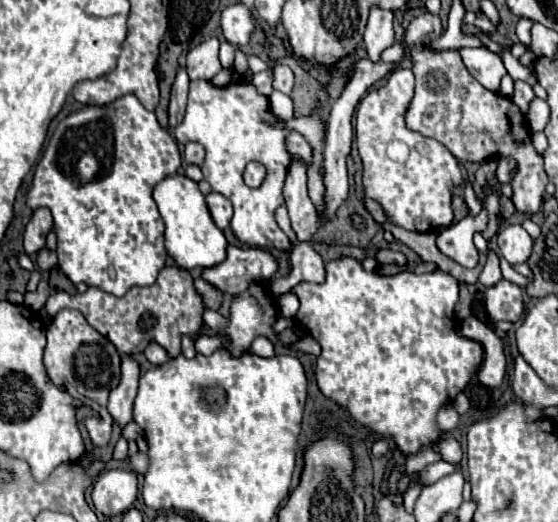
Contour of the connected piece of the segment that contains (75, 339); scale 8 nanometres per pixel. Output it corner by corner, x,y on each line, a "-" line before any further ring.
62,309
48,327
48,343
44,349
44,365
50,379
64,387
70,395
84,401
84,405
96,409
98,417
86,419
90,439
96,447
106,447
112,433
112,419
106,411
108,393
120,383
120,355
116,347
90,327
84,315
76,309

